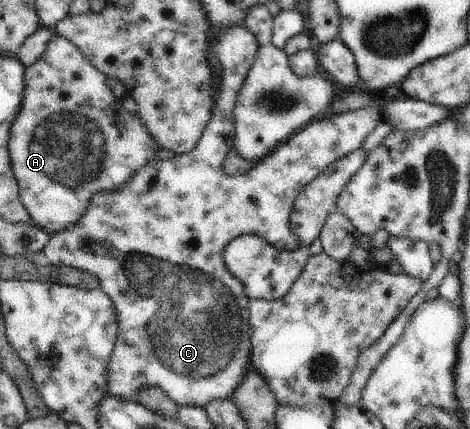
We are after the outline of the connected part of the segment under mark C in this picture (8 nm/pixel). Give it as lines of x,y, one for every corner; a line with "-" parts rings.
242,23
241,25
235,25
227,30
222,31
218,36
211,41
211,48
216,52
216,55
222,62
222,83
219,88
219,98
212,108
211,120
207,123
203,136
199,139
197,146
193,150
182,155
175,155
173,158
168,160
153,159
153,162
148,162
147,166
143,166
139,172
135,173
135,176
123,184
119,190
113,190
113,192
99,192
91,198
91,204
87,206
87,212
70,227
66,227
65,230
57,232
51,235
51,238
45,246
42,255
45,259
45,263
56,265
56,266
73,266
80,270
85,270
95,274
100,281
100,290
103,290
115,304
115,310
117,310
117,318
119,322
118,337
115,338
115,350
113,356
111,356
111,362
107,366
107,394
113,396
113,398
123,398
125,402
131,402
136,400
139,390
145,390
147,386
159,386
169,398
177,406
201,406
205,408
209,402
213,400
231,400
233,392
237,390
237,386
241,384
241,380
245,378
247,374
247,368
249,368
250,354
251,354
251,334
252,328
250,325
249,318
249,302
250,298
246,295
245,286
241,284
241,281
235,276
231,276
225,263
223,262
223,250
225,246
235,240
237,236
241,236
246,233
261,235
270,245
279,248
279,250
295,250
299,247
299,238
296,234
291,232
289,226
289,216
291,214
292,205
295,202
298,194
309,184
313,182
319,174
323,172
328,166
331,166
335,161
341,160
341,158
347,156
347,154
361,148
365,138
375,130
375,127
382,124
382,116
379,108
375,105
369,105
368,107
359,108
359,110
352,110
349,112
343,112
343,114
335,114
331,118
322,118
318,121
309,123
304,129
296,132
287,141
281,143
271,154
267,154
263,160
257,162
249,172
243,172
242,174
229,176
225,174
223,170
223,163
227,156
227,150
233,147
235,142
235,119
233,118
233,106
235,106
235,98
241,90
241,86
247,78
249,70
253,66
256,59
256,52
258,51
258,42
256,41
255,35

